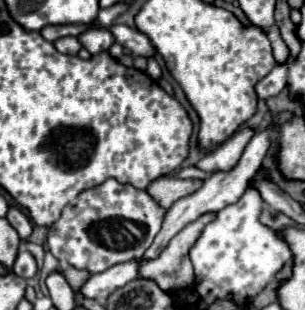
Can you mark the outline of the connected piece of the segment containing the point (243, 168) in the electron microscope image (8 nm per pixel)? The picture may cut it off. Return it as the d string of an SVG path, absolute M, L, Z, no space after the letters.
M268 125L268 127L262 129L262 131L256 131L256 135L254 135L254 137L250 139L250 143L246 145L246 149L244 149L240 161L238 161L230 171L214 171L214 173L210 173L208 179L204 181L204 185L202 185L196 193L192 193L192 195L188 195L188 197L184 197L184 199L178 199L178 201L166 211L166 219L162 221L162 231L154 237L154 243L144 251L142 259L154 259L154 255L158 255L158 251L162 251L162 247L166 247L166 243L170 243L170 239L172 239L178 231L182 231L182 227L186 227L186 223L192 223L194 219L198 219L200 215L204 215L204 213L208 213L208 211L218 213L218 211L222 211L222 207L228 207L228 205L236 203L236 201L244 195L244 191L246 191L248 183L250 183L250 177L254 177L254 173L256 173L258 167L262 165L262 159L266 157L268 149L270 149L270 139L272 139L274 131L276 131L276 129L274 129L272 125Z

